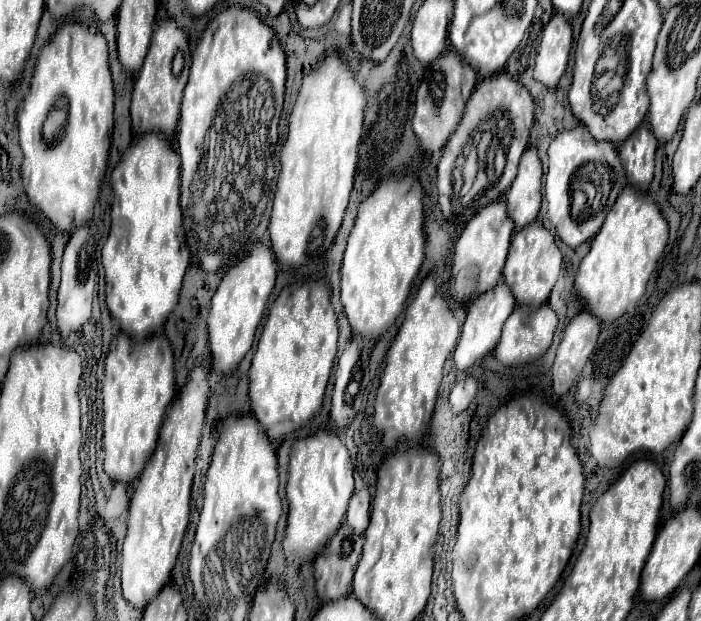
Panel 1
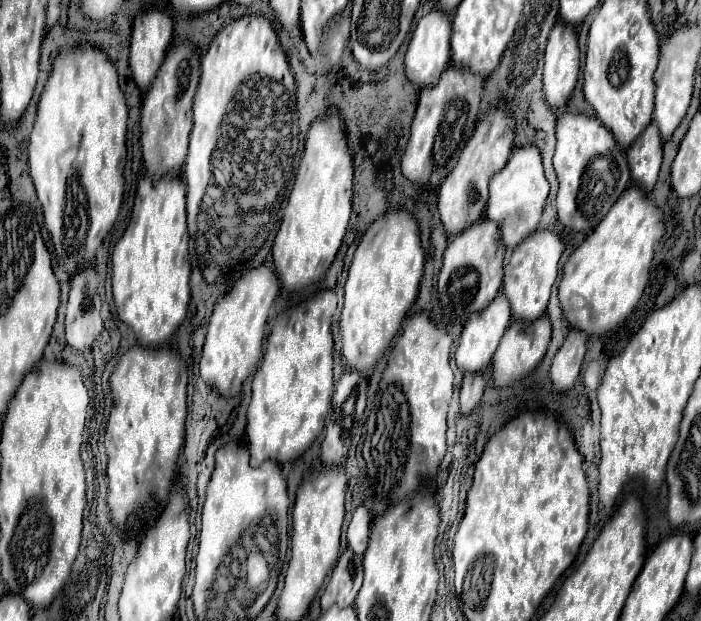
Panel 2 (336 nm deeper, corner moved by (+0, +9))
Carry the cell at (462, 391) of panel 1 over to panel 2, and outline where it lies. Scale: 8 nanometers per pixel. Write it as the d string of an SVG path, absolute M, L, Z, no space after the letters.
M465 374L463 376L463 386L459 392L459 404L461 404L461 414L469 414L481 400L485 388L485 378L483 374Z

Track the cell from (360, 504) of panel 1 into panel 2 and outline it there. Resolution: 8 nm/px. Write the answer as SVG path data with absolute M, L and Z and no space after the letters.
M361 504L355 508L353 512L353 518L349 522L349 528L347 528L347 542L349 546L353 548L353 552L357 556L363 556L365 548L367 548L367 542L369 542L369 526L371 526L371 514L369 510Z

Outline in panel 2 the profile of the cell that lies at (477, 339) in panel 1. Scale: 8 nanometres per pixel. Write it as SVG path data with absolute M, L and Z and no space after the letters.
M503 292L481 312L471 314L463 326L455 362L465 372L481 372L491 364L491 358L499 346L503 332L511 324L509 302Z

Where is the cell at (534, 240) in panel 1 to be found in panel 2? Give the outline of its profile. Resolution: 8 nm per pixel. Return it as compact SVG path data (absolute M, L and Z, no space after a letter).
M535 230L535 234L529 234L511 254L507 266L505 266L505 278L503 278L503 294L509 300L513 318L533 322L545 314L551 286L559 272L559 260L565 250L565 244L549 230Z

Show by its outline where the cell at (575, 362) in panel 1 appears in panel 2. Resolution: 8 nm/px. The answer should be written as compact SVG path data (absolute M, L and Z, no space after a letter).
M571 330L563 342L563 346L559 348L559 352L553 358L549 376L551 382L559 388L559 390L569 390L573 388L581 364L583 364L583 356L587 350L587 334L583 334L581 330Z

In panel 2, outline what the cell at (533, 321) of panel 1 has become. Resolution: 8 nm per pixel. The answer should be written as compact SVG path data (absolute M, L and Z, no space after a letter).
M547 316L537 318L535 322L513 322L501 338L497 352L493 354L493 382L495 386L505 386L515 382L517 378L533 372L537 364L543 360L547 346L551 340L551 322Z

